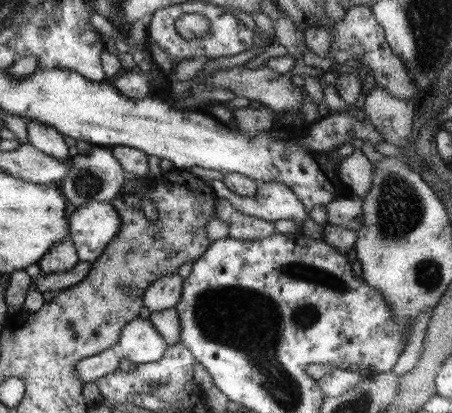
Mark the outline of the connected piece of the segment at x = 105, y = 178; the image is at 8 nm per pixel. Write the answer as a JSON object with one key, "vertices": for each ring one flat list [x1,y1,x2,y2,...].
{"vertices":[[92,145,88,154,78,154,72,157,72,167,69,174,58,184,62,195,73,203,81,206,89,201,101,201,111,203,120,194,120,189,124,182,124,169,120,162,114,157,110,147]]}

